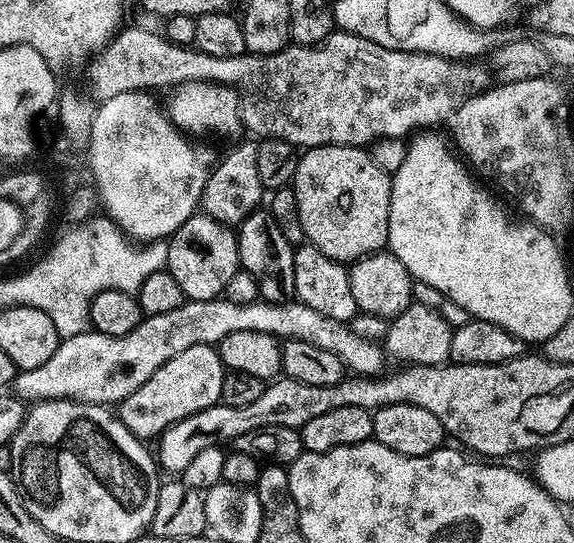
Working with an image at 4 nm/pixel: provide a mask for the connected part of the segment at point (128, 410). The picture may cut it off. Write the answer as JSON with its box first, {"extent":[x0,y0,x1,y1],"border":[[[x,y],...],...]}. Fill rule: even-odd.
{"extent":[118,344,225,439],"border":[[[194,344],[186,348],[186,352],[178,352],[174,360],[166,360],[162,368],[146,380],[146,384],[130,392],[130,396],[118,404],[120,423],[136,438],[159,439],[164,431],[178,424],[178,420],[186,420],[186,416],[194,416],[194,412],[217,405],[225,373],[224,361],[220,359],[220,351],[215,345]]]}

